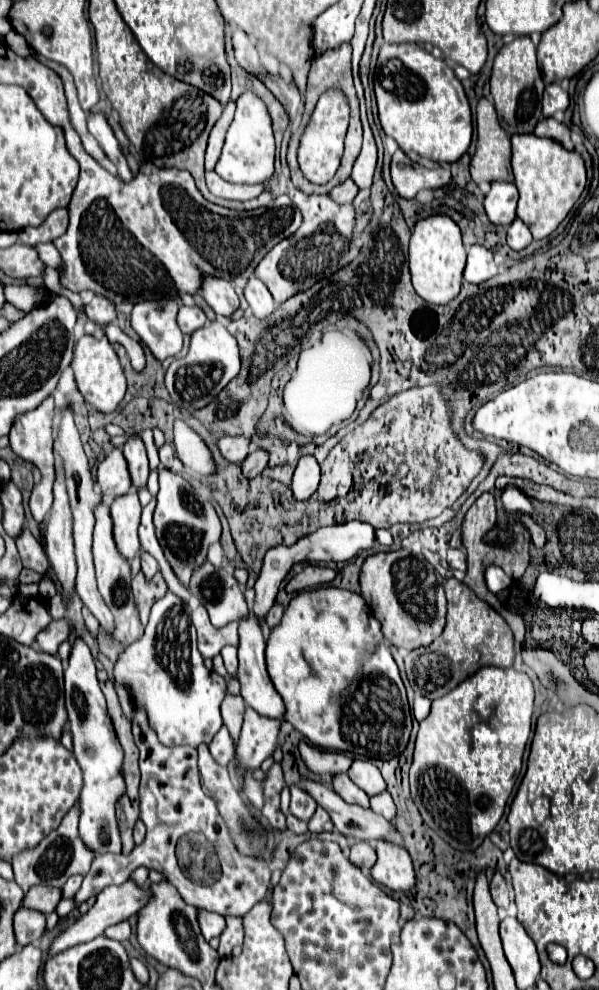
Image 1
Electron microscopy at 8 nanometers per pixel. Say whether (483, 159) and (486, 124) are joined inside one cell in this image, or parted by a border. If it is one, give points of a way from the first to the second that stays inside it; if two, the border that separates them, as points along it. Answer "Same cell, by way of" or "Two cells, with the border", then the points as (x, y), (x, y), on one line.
Same cell, by way of (491, 143)

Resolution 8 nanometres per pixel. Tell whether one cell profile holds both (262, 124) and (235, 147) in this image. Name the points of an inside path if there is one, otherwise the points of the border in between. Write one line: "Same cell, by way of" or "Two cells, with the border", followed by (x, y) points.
Same cell, by way of (246, 136)

